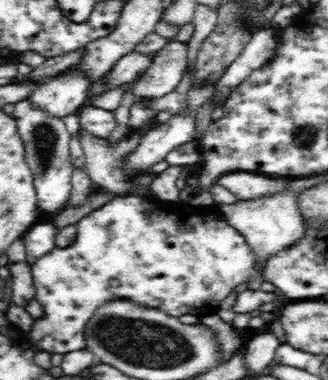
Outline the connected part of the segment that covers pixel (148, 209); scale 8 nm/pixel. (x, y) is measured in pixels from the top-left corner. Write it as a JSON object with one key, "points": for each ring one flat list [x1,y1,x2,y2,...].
{"points":[[118,196,112,201,108,201,106,205,102,205,98,209,91,211,83,217,75,225,77,231,74,243,65,248,54,248,50,253,39,257,31,264,31,272,33,277,33,286,35,287,35,299,42,305,44,315,38,319,33,319,33,325,28,333,28,339,32,345,38,347,41,351,53,353,70,353,70,351,78,351,86,347,86,338,84,338,85,325,92,319,96,309,102,307,112,300,130,300,130,303,138,304,138,307,156,308,170,316,179,317,180,315,196,315,200,319,212,314,216,314,221,301,224,301,232,289,244,281,248,281,255,272,255,255,251,247,246,243,243,235,240,235,234,227,228,225,222,215,218,213,218,207,208,207,202,209,198,207,190,207,190,205,180,205,174,201,162,201,158,197,138,198,135,196]]}

